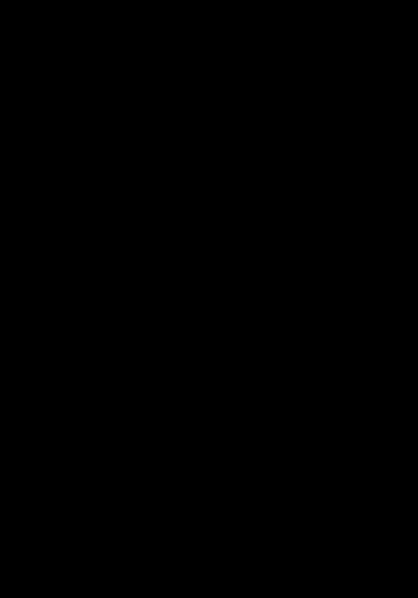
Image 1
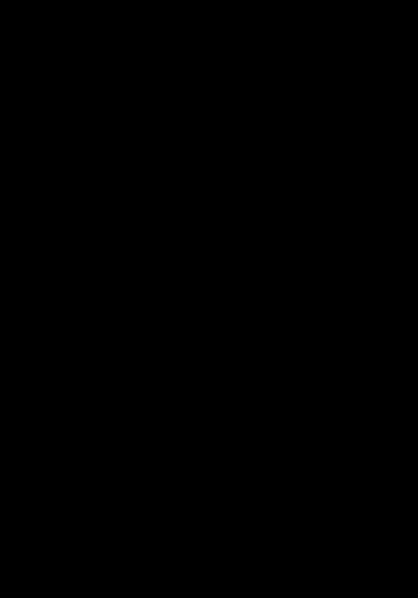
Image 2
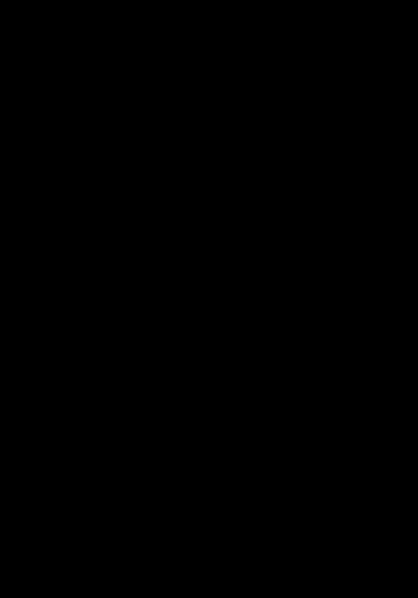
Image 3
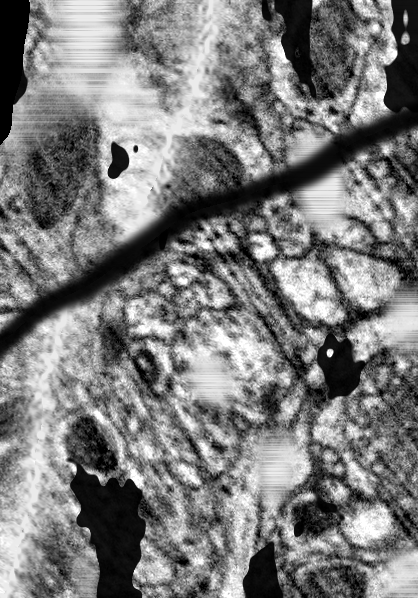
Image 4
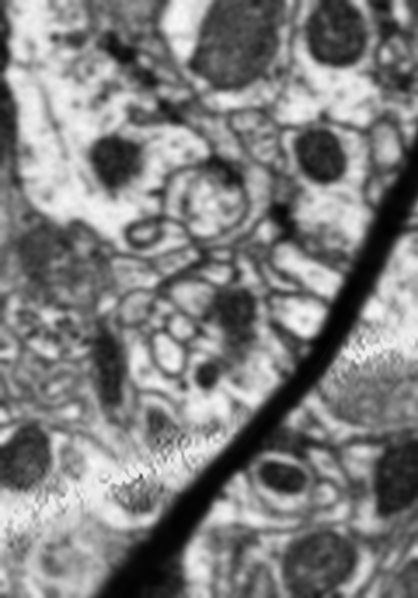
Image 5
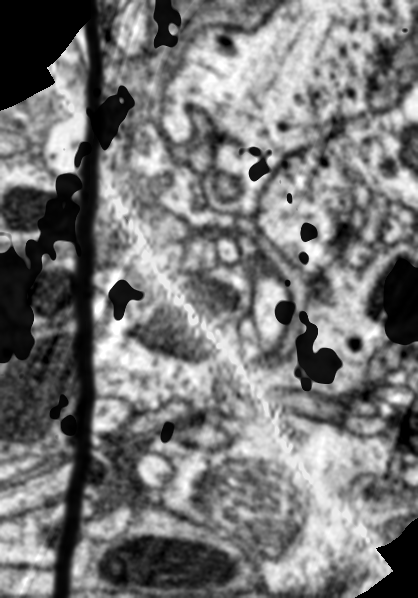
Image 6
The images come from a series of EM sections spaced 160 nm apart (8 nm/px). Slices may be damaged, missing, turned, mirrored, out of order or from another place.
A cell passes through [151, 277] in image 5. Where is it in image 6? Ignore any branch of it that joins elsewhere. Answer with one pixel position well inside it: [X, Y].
[184, 198]

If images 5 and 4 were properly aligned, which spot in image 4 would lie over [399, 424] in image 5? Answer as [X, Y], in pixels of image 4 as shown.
[414, 467]

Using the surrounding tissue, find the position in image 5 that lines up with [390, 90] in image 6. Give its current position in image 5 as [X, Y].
[144, 54]

